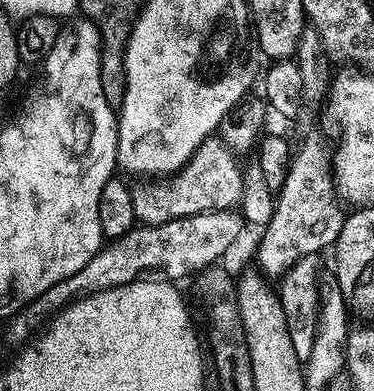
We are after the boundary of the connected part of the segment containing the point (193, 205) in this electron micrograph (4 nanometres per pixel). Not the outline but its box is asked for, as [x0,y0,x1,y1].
[132,136,244,225]

